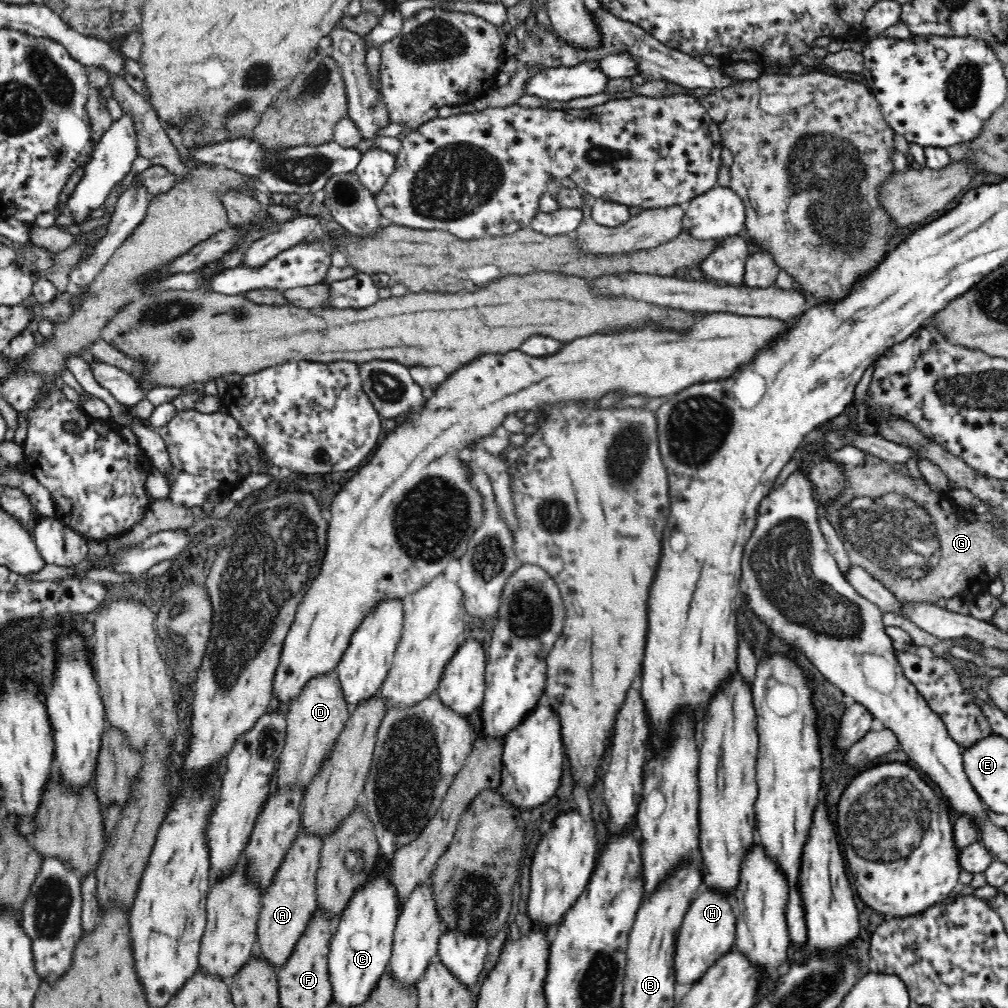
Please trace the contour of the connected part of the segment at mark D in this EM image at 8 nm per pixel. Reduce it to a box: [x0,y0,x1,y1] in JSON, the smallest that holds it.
[274,672,351,789]

